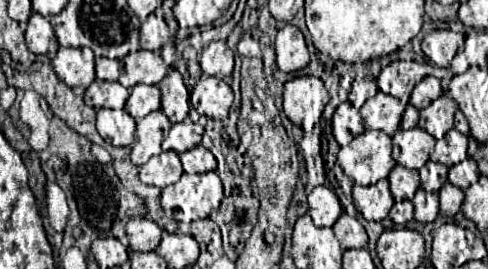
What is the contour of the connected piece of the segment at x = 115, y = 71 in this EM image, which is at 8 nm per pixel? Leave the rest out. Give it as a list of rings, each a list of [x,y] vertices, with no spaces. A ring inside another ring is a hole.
[[[96,58],[96,78],[98,80],[118,80],[120,64],[110,58]]]

